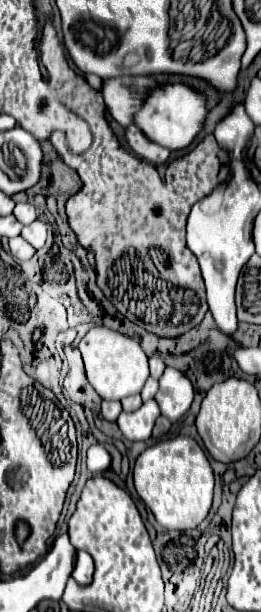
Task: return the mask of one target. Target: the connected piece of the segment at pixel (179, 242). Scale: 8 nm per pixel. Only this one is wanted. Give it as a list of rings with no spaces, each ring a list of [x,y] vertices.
[[[51,23],[43,29],[39,51],[49,71],[49,87],[55,89],[67,109],[89,123],[95,135],[95,141],[83,155],[67,151],[61,131],[53,131],[49,139],[57,155],[75,169],[83,181],[83,187],[67,199],[65,211],[77,241],[95,255],[99,289],[121,315],[149,333],[179,337],[191,331],[203,321],[207,301],[199,263],[185,243],[185,223],[191,207],[219,185],[221,149],[215,137],[207,135],[189,155],[169,161],[163,181],[151,163],[131,155],[119,145],[105,121],[101,93],[91,89],[85,77],[69,65]]]

